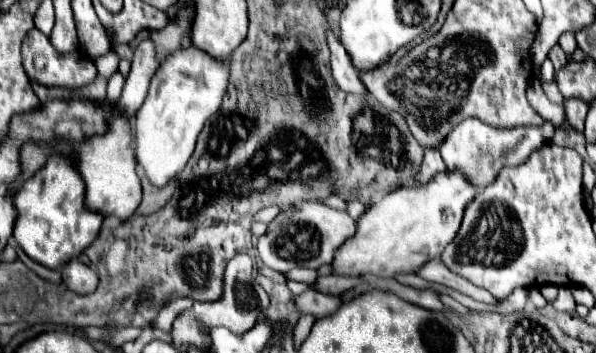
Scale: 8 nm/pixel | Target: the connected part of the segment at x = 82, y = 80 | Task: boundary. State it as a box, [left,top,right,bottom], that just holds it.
[21,27,97,89]

